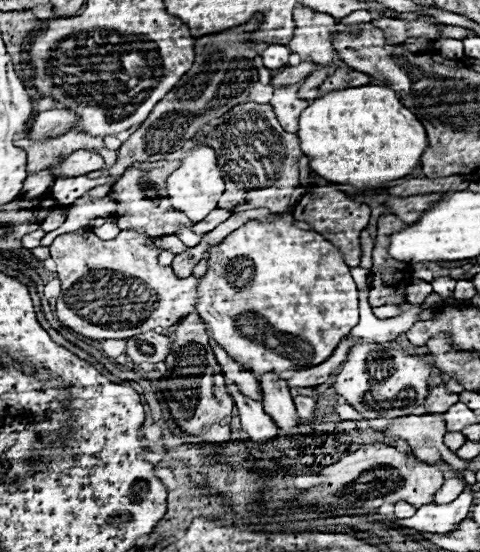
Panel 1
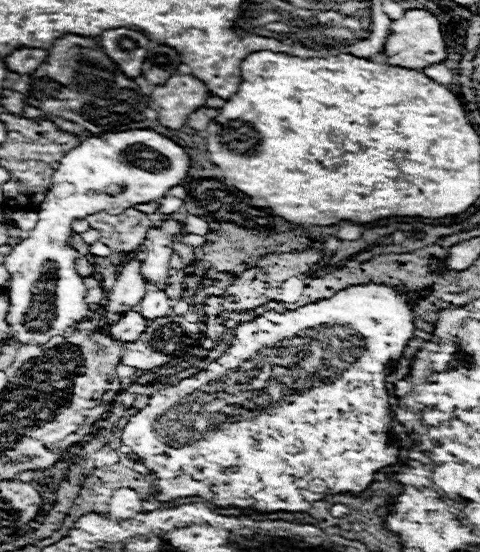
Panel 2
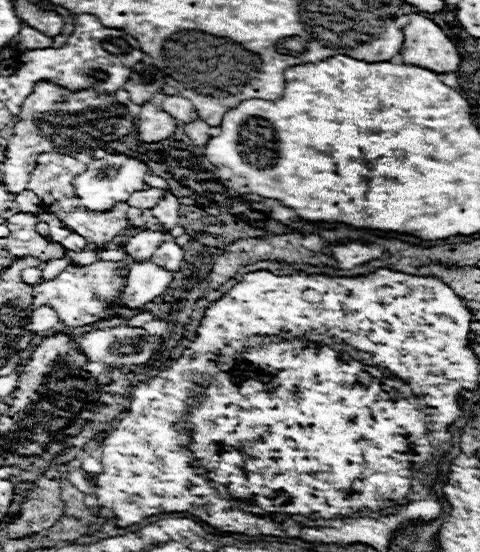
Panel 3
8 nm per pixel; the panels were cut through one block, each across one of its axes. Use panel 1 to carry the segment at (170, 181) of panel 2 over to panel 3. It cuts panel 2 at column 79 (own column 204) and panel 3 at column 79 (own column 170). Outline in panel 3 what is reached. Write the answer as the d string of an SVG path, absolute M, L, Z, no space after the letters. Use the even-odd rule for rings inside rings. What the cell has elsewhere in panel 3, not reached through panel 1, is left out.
M106 154L104 158L92 158L86 164L86 172L74 176L74 192L86 210L106 212L112 210L118 202L126 202L134 192L148 190L150 186L144 182L146 174L152 174L152 170L144 160L126 154Z

